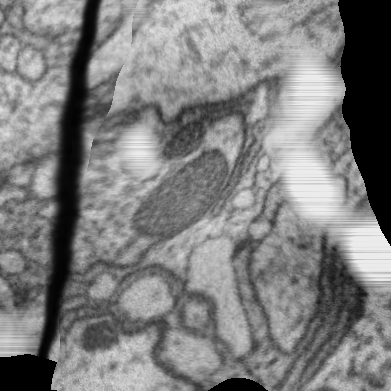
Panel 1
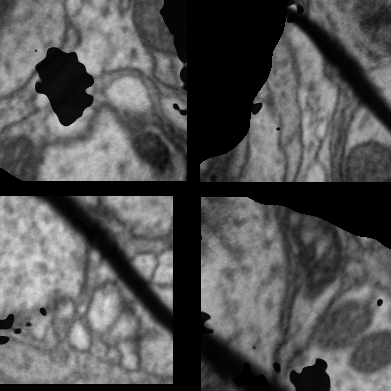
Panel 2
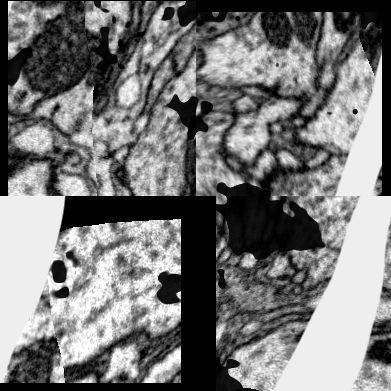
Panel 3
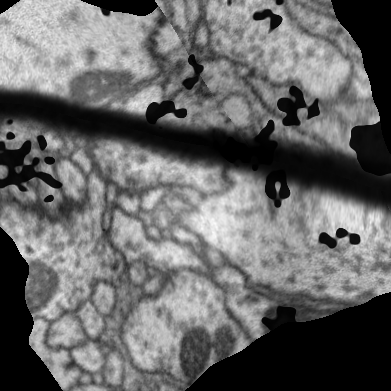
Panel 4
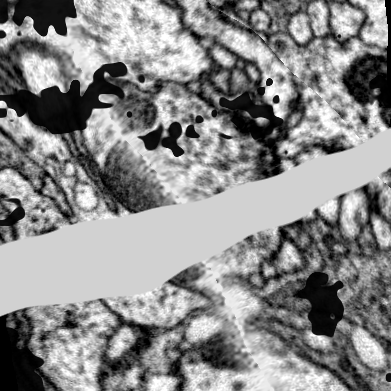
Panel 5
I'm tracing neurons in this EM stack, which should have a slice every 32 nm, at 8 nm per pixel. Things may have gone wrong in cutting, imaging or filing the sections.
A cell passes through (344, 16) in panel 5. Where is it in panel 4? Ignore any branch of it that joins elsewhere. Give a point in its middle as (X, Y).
(64, 330)

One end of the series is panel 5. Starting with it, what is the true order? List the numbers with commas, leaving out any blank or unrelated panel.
5, 4, 3, 2, 1

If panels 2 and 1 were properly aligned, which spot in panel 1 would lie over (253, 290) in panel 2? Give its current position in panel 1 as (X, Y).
(196, 1)

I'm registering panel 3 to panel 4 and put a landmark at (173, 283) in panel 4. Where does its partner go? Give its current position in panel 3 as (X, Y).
(279, 86)

